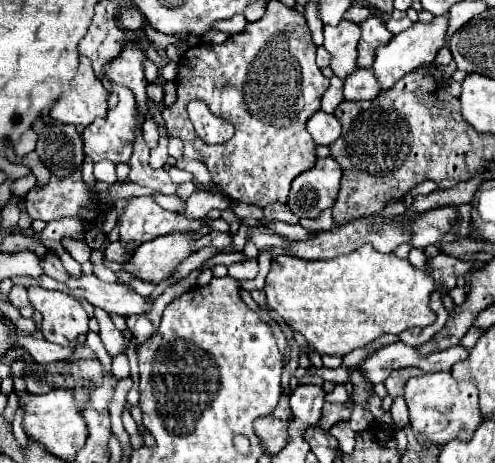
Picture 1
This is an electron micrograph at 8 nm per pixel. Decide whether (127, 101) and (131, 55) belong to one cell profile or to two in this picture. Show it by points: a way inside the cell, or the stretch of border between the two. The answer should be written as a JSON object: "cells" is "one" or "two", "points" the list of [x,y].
{"cells":"two","points":[[103,81],[110,81],[111,83],[130,88],[134,93],[138,112]]}

